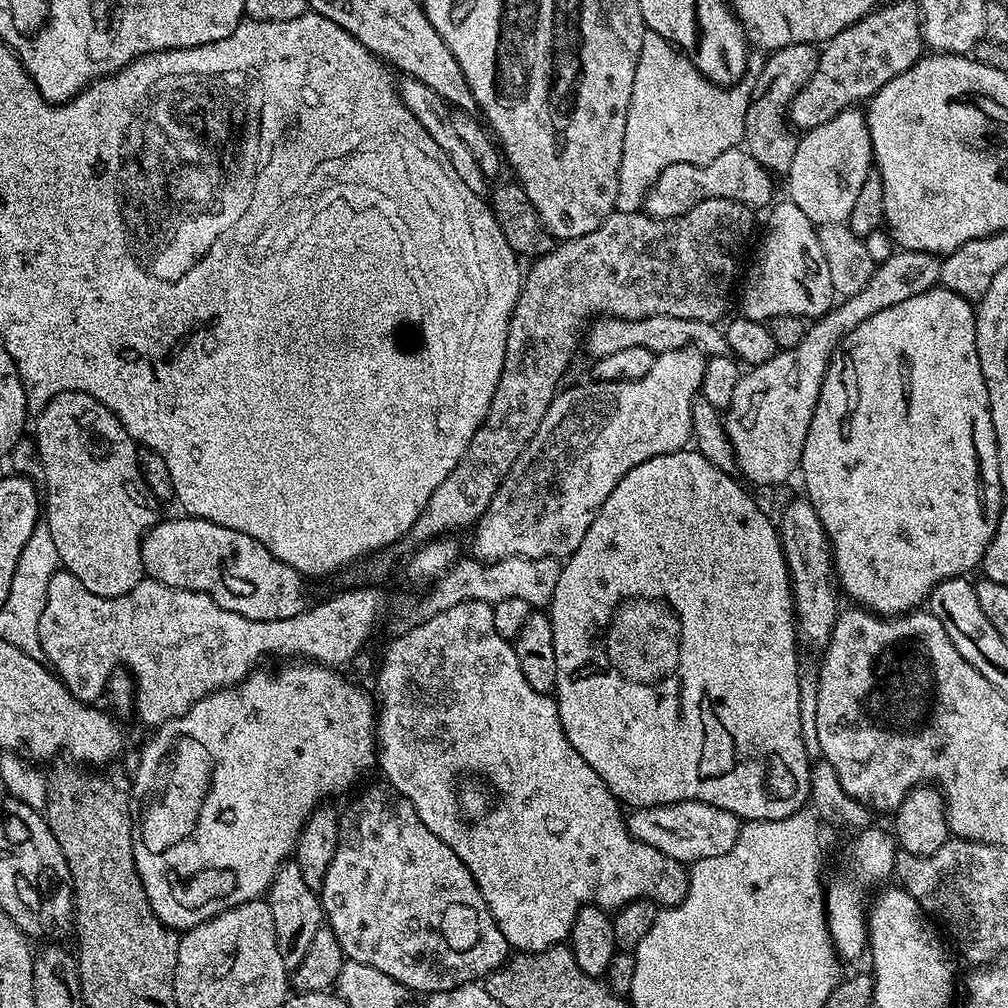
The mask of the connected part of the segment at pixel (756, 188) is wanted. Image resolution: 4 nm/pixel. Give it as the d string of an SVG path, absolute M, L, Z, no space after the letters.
M737 146L726 150L726 154L718 154L718 158L714 158L714 162L709 164L678 162L674 166L666 166L666 170L658 174L658 178L644 196L642 208L647 215L659 220L686 214L686 210L710 198L726 198L742 202L753 210L764 207L767 209L773 203L771 202L772 180L774 180L773 173L763 168L758 158L751 156L743 147Z

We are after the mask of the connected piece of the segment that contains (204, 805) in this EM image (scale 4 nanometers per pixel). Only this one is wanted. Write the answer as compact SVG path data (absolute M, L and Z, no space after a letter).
M292 662L289 668L281 670L277 676L267 676L261 670L226 688L211 692L206 698L194 702L186 714L167 720L159 725L156 732L144 744L140 752L140 765L136 768L136 780L131 781L130 791L138 811L134 816L132 845L134 862L142 878L142 886L150 898L154 914L167 928L187 930L206 922L212 916L237 908L251 900L259 900L267 893L273 878L278 874L280 865L285 863L296 851L296 841L300 831L310 818L310 814L325 803L327 796L344 792L359 776L367 774L378 764L378 704L371 691L363 692L352 680L343 676L343 671L332 666L315 662Z

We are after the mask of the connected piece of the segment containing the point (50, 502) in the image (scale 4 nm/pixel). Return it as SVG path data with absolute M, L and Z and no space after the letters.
M63 392L58 394L38 413L35 420L36 436L34 435L34 443L36 445L36 454L40 461L40 472L42 477L44 476L45 488L43 488L42 492L42 508L46 513L46 523L50 530L50 538L54 538L54 550L58 550L58 558L63 571L74 574L74 578L78 578L78 582L82 582L82 586L86 586L86 590L90 590L90 594L98 594L102 598L114 598L134 590L134 586L138 586L141 580L145 579L142 554L140 553L144 535L157 524L162 516L162 513L156 509L158 507L156 496L148 489L144 481L144 475L140 469L140 454L136 441L124 429L120 419L111 410L106 406L102 406L102 402L98 402L93 396L85 392Z

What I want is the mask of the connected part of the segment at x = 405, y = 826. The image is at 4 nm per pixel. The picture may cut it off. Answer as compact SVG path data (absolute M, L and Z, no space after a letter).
M383 787L366 789L340 816L340 833L338 834L334 862L330 862L330 866L326 870L324 885L318 890L327 927L334 930L334 936L338 938L338 944L342 946L347 959L354 962L366 962L366 966L374 966L374 970L382 970L382 974L390 974L390 978L394 978L394 982L402 982L402 986L406 986L409 993L431 994L457 988L463 984L483 981L510 955L506 938L502 934L502 930L498 930L498 922L494 922L494 914L490 914L490 906L486 906L486 898L482 898L470 870L466 870L466 866L462 862L462 858L458 858L458 854L454 854L454 850L450 850L450 846L446 846L446 842L442 842L442 838L438 838L438 834L434 834L433 831L426 828L426 822L422 822L422 818L418 818L418 810L414 810L412 803L395 788Z

